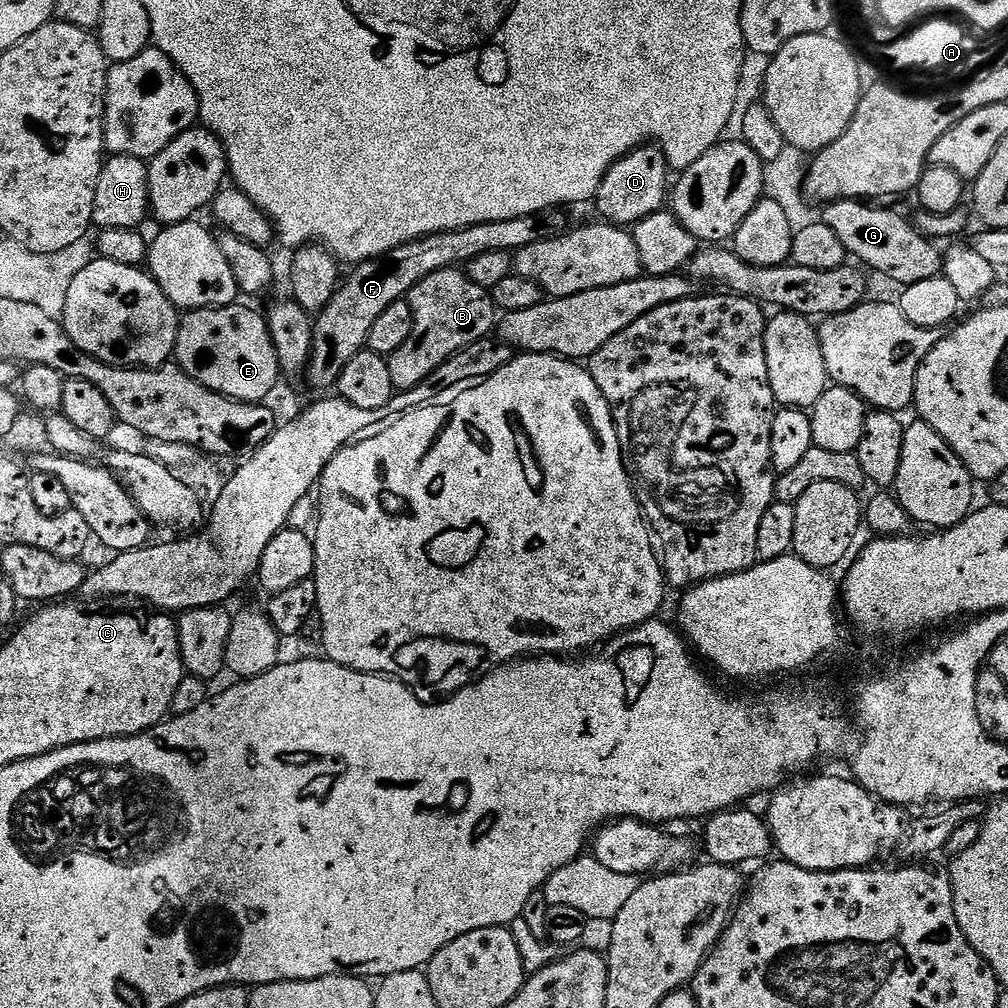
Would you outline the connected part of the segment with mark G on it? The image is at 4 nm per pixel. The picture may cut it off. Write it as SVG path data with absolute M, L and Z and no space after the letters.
M834 200L823 209L822 222L826 226L830 226L830 230L834 230L834 234L838 234L845 253L851 259L853 256L854 259L861 260L861 262L856 262L863 265L865 269L873 268L878 275L893 280L894 283L900 284L899 286L907 286L914 282L926 282L926 278L941 275L944 267L944 257L941 249L936 249L939 247L929 237L925 236L913 221L911 224L906 217L899 216L898 213L891 212L888 208L876 207L880 206L873 206L871 203L859 200Z

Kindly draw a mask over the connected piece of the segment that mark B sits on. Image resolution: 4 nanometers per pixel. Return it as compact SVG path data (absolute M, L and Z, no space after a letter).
M460 268L438 270L422 278L422 282L418 282L418 286L408 292L406 299L412 308L410 338L406 338L406 342L393 356L387 357L393 389L418 386L418 382L438 370L442 362L466 346L485 339L491 333L488 332L491 328L493 331L494 305L489 289L475 284L467 271Z

